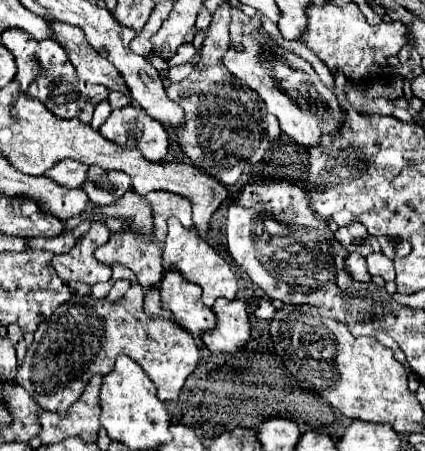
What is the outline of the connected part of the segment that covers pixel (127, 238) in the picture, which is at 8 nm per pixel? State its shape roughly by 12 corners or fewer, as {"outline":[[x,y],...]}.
{"outline":[[126,190],[100,206],[122,228],[94,252],[120,262],[144,288],[162,280],[162,242],[156,242],[150,202]]}

